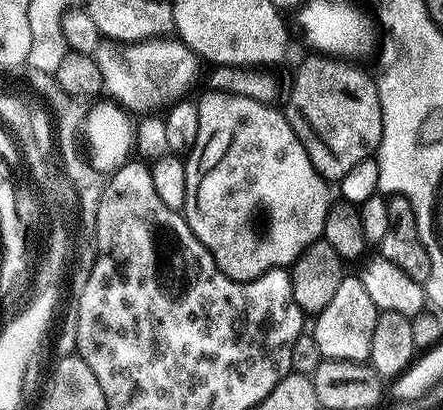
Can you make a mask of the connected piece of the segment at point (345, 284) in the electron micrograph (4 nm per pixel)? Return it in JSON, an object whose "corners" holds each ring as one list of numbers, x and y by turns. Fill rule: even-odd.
{"corners":[[346,275,338,283,338,291,321,313,315,314,316,326,310,329,313,339,318,343,320,356,333,361,367,362,372,355,372,344,376,338,376,319,378,310,374,299,360,282,359,276]]}

